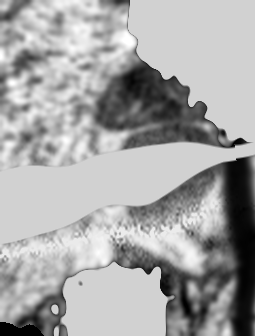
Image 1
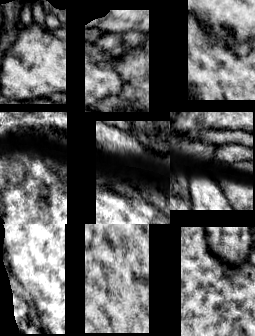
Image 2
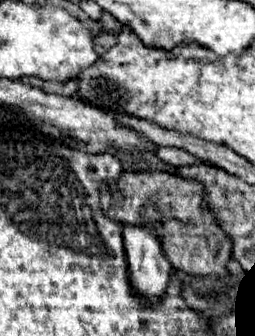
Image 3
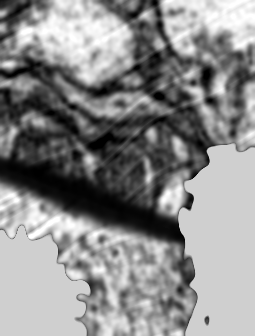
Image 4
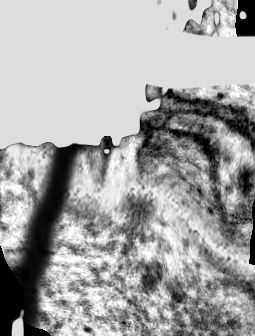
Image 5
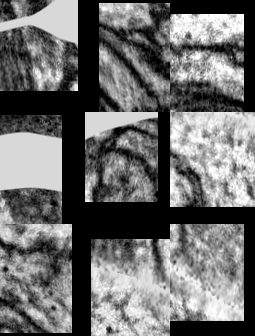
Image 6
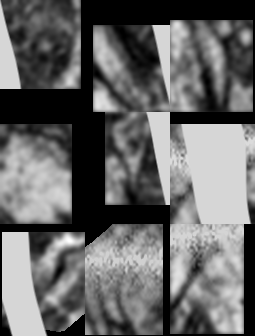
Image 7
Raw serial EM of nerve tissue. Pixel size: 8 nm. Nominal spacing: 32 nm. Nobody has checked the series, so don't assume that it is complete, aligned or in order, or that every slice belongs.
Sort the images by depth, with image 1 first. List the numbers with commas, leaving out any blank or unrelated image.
1, 4, 5, 6, 7, 3, 2

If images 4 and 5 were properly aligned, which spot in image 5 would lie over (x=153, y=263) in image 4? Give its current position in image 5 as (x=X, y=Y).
(x=105, y=272)

